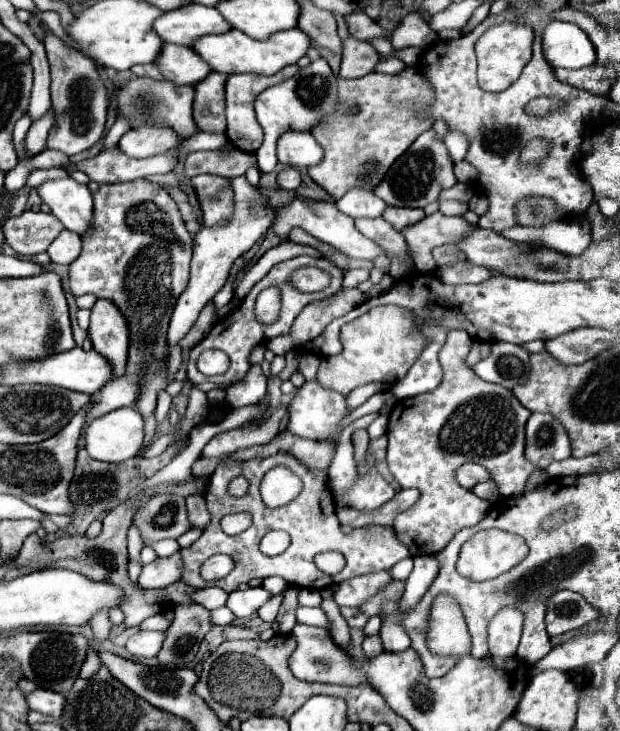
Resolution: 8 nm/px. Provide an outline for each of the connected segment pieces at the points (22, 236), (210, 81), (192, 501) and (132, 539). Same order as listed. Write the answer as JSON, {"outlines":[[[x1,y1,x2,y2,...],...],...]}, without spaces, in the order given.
{"outlines":[[[25,210,19,216,7,218,1,228,5,242,21,256,45,252,47,246,65,230,65,226,53,214,33,210]],[[211,72,211,76,207,76,207,80,203,80,195,86,193,120,199,128,199,132,225,134,225,130,227,130,225,98,223,98,225,80,227,80,227,74]],[[189,496,187,498,187,514,189,514,191,526,197,526,197,528,205,528,211,518,207,514,207,504,203,502,203,496]],[[131,525,127,534,127,548,129,558,134,561,140,561,140,552,143,548,142,538,136,526]]]}

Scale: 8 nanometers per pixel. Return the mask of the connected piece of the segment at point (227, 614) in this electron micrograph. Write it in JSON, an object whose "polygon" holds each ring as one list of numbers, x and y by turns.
{"polygon":[[225,606,213,610,213,612,211,612,211,618,213,618,215,624,221,624,221,626,235,622,235,614,233,614,229,608,225,608]]}

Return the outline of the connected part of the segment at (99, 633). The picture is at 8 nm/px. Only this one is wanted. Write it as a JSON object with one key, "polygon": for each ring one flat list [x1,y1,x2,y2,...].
{"polygon":[[107,610,99,612,97,618,91,620,89,624,93,626,93,632,95,632,97,642,103,642,109,636,109,616,107,616]]}

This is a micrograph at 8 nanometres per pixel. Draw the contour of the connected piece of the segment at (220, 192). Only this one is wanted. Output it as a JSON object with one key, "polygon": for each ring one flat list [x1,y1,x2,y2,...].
{"polygon":[[201,174,193,178,195,192,203,208,203,226,227,224,233,216,233,190,231,180,213,174]]}

